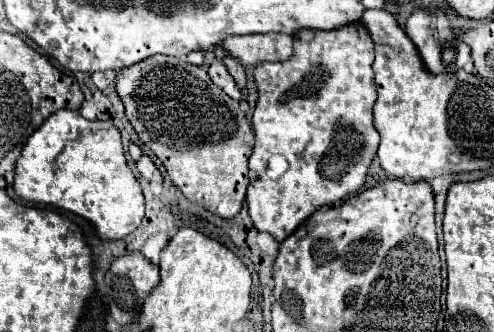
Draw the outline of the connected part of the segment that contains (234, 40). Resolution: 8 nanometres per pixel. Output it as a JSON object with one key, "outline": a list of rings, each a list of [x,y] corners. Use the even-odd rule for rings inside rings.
{"outline":[[[283,33],[235,35],[235,37],[227,37],[221,45],[239,63],[251,67],[263,61],[287,61],[293,53],[293,37]]]}

